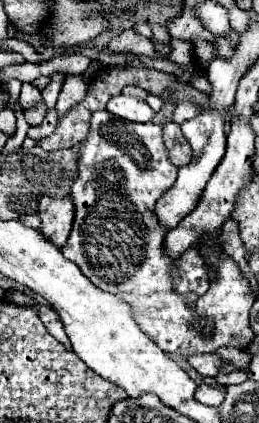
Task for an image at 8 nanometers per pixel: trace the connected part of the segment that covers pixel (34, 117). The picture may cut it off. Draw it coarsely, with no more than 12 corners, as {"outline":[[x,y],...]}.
{"outline":[[45,102],[25,110],[29,126],[39,126],[47,114]]}

